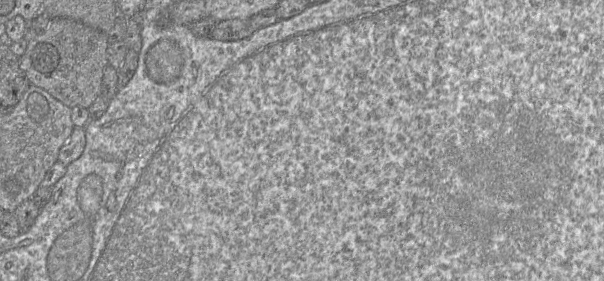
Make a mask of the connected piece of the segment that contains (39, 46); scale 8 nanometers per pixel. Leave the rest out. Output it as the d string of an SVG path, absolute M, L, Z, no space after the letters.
M58 17L51 18L48 28L41 34L30 29L28 24L24 39L27 41L27 49L20 57L20 69L30 85L46 90L52 97L69 108L80 106L88 109L101 95L104 69L109 65L107 56L109 42L104 32L70 18Z

